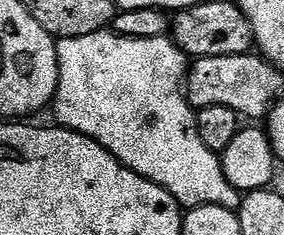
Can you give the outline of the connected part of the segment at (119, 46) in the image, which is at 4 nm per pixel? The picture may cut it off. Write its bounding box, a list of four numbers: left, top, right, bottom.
[52,30,239,210]

